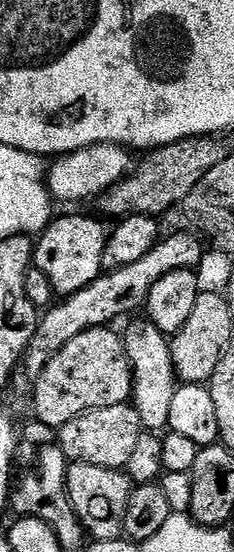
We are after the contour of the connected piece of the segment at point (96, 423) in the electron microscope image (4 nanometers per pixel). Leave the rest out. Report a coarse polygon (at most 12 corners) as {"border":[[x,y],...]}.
{"border":[[135,406],[97,407],[57,431],[68,462],[126,470],[145,432]]}

